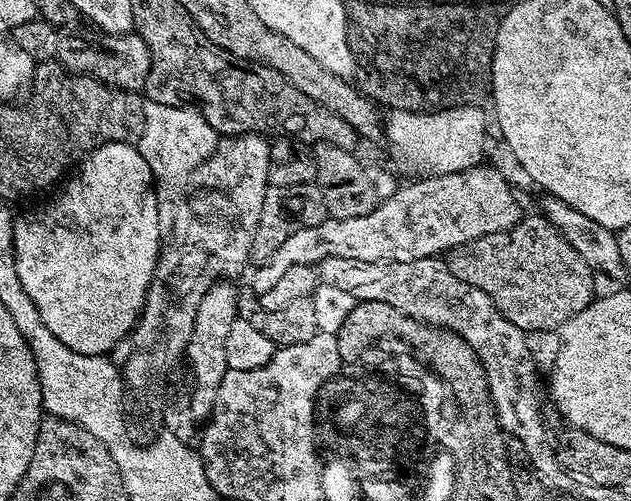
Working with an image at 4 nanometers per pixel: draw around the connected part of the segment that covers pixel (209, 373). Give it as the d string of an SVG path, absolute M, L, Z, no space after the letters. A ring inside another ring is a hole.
M231 281L214 283L205 293L197 309L197 321L193 321L193 337L189 337L185 359L186 362L191 362L189 402L196 421L206 421L211 418L213 401L217 401L217 389L221 385L221 377L225 377L227 372L225 344L229 338L229 329L233 329L233 321L240 314L239 299L235 296L235 285Z

